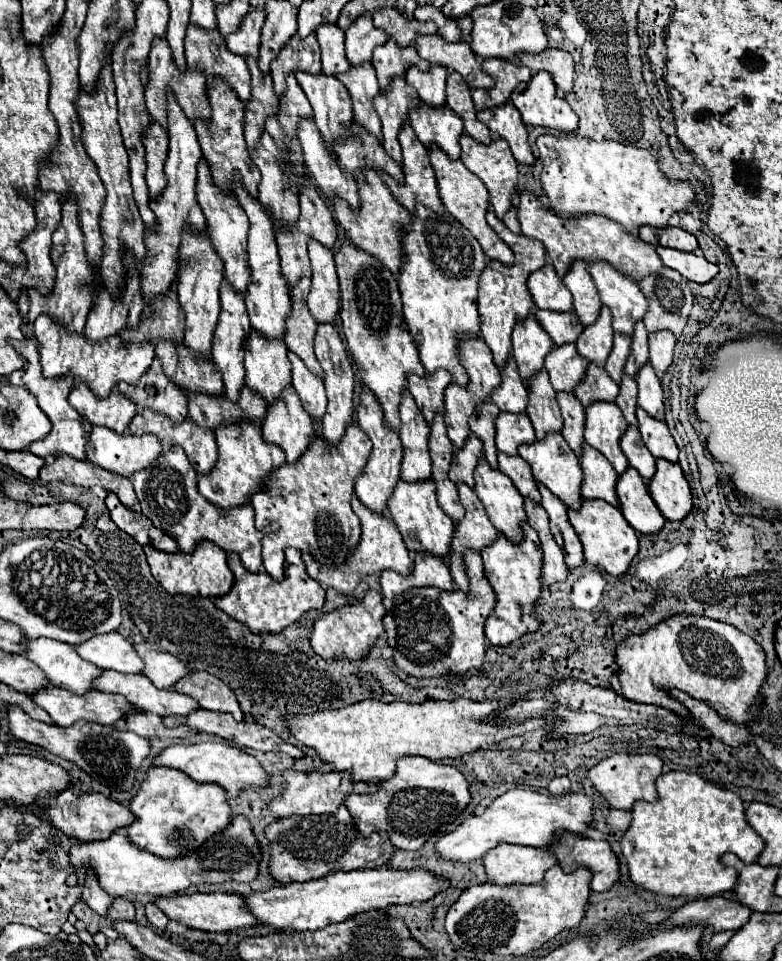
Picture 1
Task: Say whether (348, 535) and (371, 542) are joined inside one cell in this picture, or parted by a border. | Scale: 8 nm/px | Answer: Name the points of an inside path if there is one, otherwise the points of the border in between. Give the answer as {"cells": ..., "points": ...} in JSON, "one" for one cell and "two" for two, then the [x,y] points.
{"cells":"two","points":[[343,563],[346,562],[346,559],[350,558],[355,548],[359,548],[358,543],[360,543],[362,536],[360,519],[358,519],[352,508]]}

